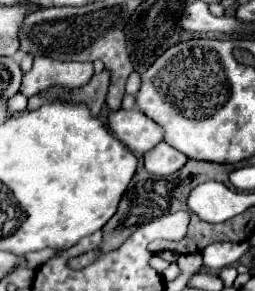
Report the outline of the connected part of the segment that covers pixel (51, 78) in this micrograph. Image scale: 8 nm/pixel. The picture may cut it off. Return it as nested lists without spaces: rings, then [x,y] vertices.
[[[36,56],[34,66],[28,74],[24,74],[20,92],[30,98],[52,84],[60,84],[66,88],[78,88],[86,84],[94,74],[92,64],[86,62],[60,62],[50,56]]]

